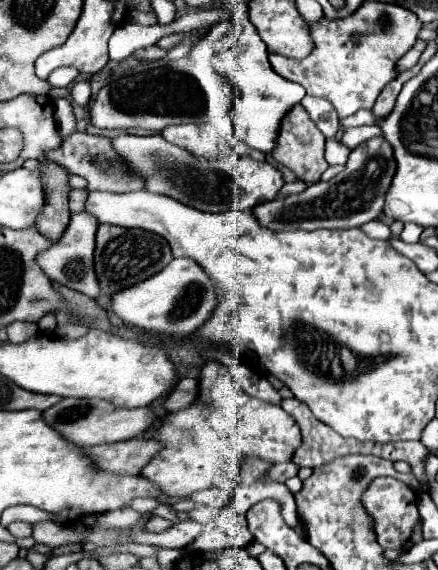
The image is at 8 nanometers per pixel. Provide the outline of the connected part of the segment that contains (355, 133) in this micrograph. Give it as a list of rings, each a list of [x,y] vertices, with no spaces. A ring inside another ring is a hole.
[[[360,126],[360,128],[342,128],[342,138],[340,138],[340,144],[344,144],[346,148],[356,148],[358,144],[366,142],[368,138],[376,136],[376,134],[382,134],[376,126]]]

